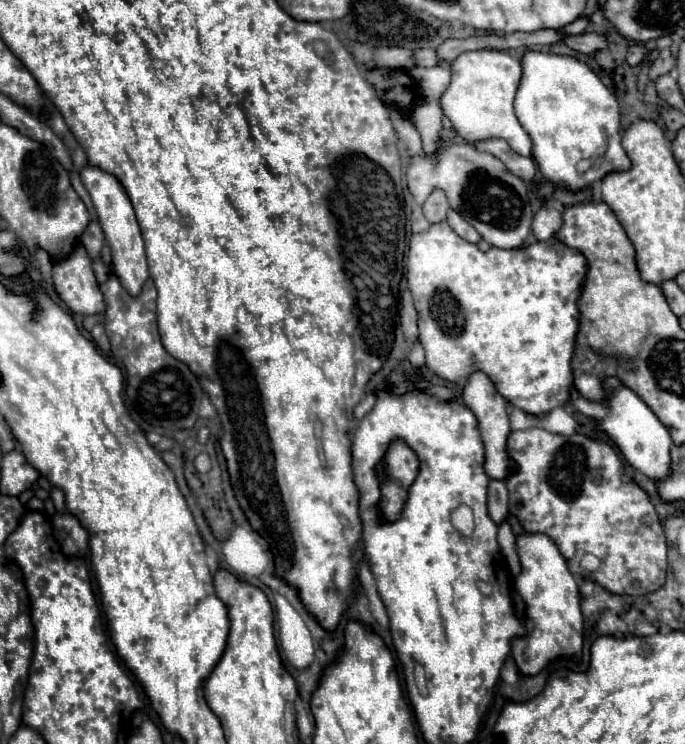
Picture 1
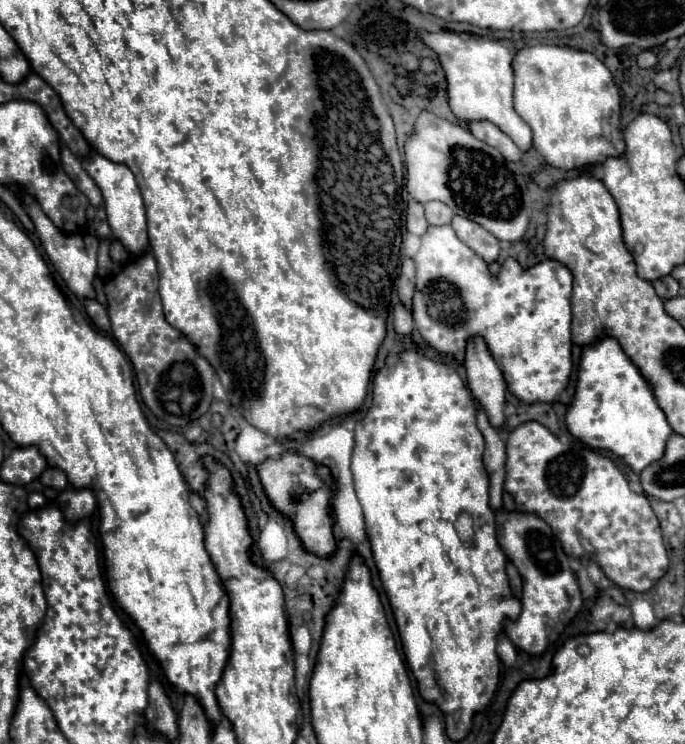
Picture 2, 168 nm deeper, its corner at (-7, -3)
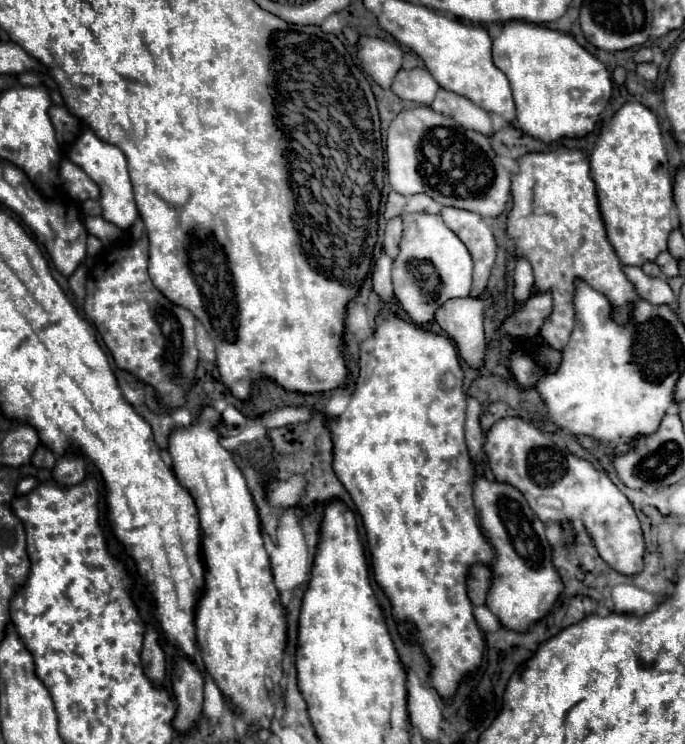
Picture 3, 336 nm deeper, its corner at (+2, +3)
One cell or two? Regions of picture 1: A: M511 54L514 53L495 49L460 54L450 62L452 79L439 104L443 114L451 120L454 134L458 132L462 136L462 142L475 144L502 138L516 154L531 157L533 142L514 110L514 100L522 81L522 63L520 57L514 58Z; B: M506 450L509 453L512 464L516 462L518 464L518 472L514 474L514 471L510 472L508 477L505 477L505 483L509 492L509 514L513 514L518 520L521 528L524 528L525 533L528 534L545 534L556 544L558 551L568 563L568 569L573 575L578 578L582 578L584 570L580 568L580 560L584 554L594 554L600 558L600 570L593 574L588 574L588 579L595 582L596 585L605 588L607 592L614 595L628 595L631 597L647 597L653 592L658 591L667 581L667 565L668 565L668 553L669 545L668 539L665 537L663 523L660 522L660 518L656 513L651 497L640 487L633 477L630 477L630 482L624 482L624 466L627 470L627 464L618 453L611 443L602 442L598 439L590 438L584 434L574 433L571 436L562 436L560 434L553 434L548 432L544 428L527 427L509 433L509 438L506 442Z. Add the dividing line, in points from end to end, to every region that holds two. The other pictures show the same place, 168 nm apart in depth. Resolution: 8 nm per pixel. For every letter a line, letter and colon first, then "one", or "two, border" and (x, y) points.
A: one
B: one

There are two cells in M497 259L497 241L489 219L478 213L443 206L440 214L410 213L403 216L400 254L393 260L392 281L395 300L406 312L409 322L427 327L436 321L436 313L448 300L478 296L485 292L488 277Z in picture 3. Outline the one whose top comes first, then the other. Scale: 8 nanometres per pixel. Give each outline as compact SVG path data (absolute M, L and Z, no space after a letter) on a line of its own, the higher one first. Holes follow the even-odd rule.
M443 206L440 215L446 227L466 245L474 261L471 296L483 294L487 290L486 283L497 259L497 241L489 225L489 219L478 213L449 206Z
M410 213L403 216L400 254L393 260L392 281L395 300L406 312L409 322L427 327L448 300L471 296L474 261L466 245L446 227L440 214Z

